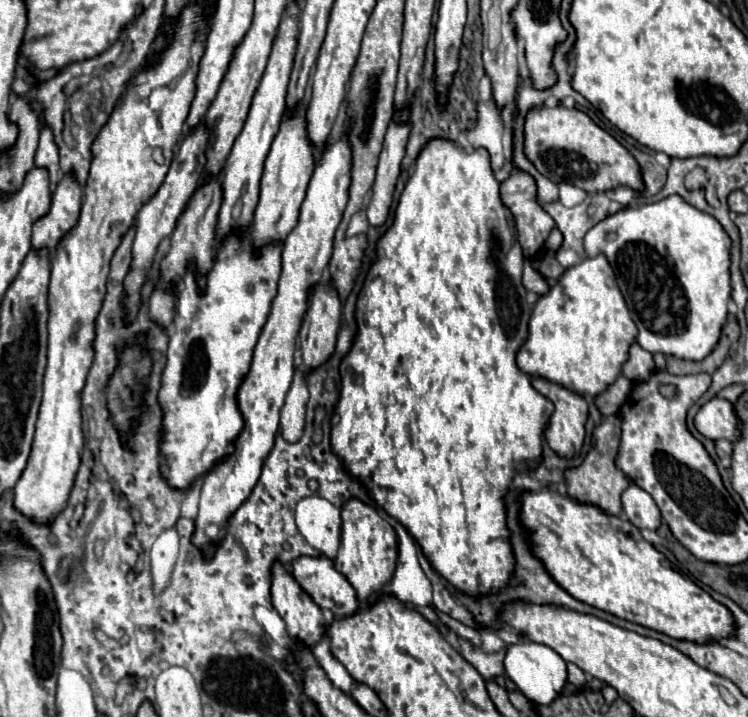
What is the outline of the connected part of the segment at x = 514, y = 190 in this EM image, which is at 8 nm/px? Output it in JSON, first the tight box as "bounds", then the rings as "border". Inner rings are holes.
{"bounds":[500,168,556,258],"border":[[[512,168],[510,174],[508,174],[508,178],[500,184],[502,204],[504,204],[504,206],[512,212],[512,216],[514,216],[516,230],[518,230],[518,240],[520,240],[520,246],[522,246],[526,258],[534,258],[534,256],[542,250],[542,246],[544,246],[550,230],[556,226],[556,222],[552,220],[552,216],[548,216],[548,214],[544,212],[542,204],[536,202],[536,192],[538,192],[536,180],[534,180],[528,172],[520,172],[520,168]]]}

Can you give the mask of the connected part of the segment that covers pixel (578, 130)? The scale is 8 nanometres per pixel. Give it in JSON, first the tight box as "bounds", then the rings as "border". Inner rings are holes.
{"bounds":[524,106,644,194],"border":[[[556,106],[530,110],[526,118],[524,152],[538,168],[538,172],[556,184],[566,182],[586,190],[588,194],[608,192],[618,186],[644,192],[642,170],[636,158],[618,140],[614,140],[576,108],[568,110],[564,106]]]}

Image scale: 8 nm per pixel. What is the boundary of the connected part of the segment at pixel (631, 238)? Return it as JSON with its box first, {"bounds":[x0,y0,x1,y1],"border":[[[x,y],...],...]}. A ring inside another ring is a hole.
{"bounds":[584,196,732,360],"border":[[[668,196],[656,204],[638,208],[624,208],[614,216],[598,222],[584,238],[586,254],[604,254],[616,272],[618,288],[628,304],[630,316],[638,326],[636,342],[656,354],[676,356],[680,360],[704,360],[716,348],[722,328],[728,320],[728,300],[732,294],[730,284],[730,248],[732,240],[722,224],[706,212],[696,210],[680,196]]]}

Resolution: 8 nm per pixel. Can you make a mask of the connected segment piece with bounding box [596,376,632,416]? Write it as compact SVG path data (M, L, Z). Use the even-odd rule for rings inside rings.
M620 376L604 394L596 396L596 406L600 408L600 412L604 416L616 414L620 410L620 406L624 404L630 388L632 388L632 382L626 376Z

